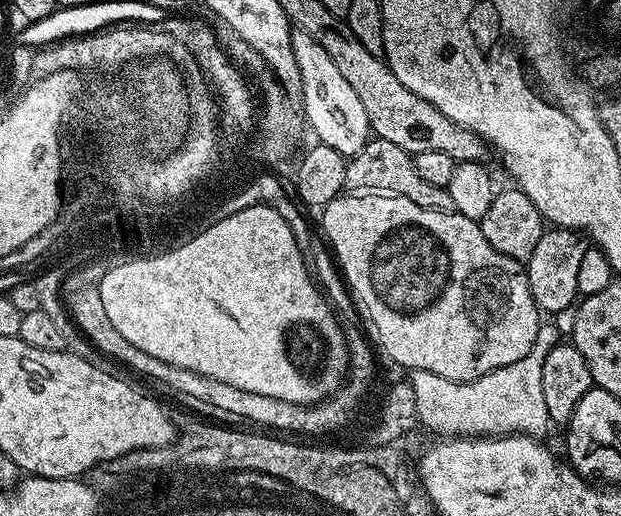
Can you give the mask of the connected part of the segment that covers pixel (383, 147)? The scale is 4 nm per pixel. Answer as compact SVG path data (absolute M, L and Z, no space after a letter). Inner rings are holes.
M373 137L359 154L352 156L345 165L345 186L353 193L376 193L378 195L398 195L415 201L428 211L453 211L453 202L448 187L431 185L419 177L413 164L413 156L408 151L399 149L391 141Z

